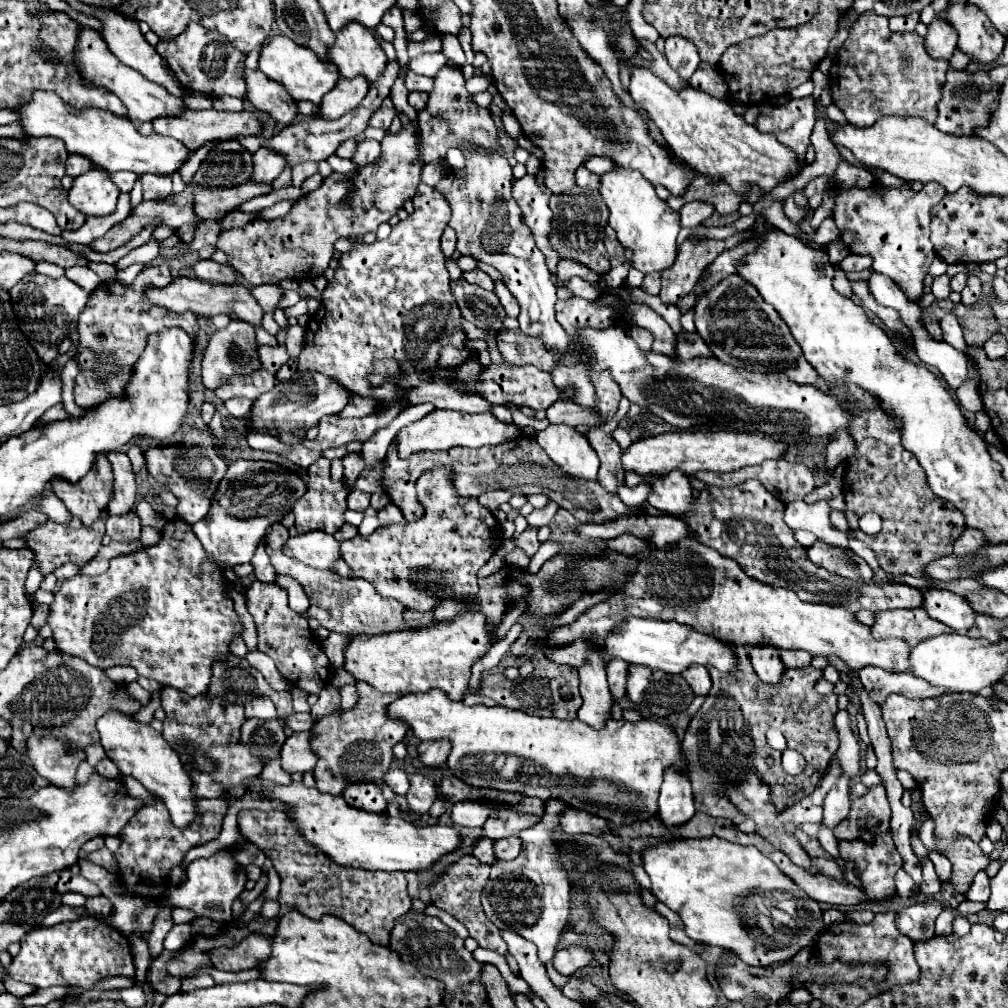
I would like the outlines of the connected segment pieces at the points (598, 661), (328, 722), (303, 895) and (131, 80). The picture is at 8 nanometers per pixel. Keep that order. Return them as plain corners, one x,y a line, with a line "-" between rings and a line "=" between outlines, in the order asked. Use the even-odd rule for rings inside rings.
592,654
584,666
580,666
580,694
584,698
578,720
586,722
588,726
600,730
612,718
610,710
614,706
614,698
608,690
604,660
598,654
=
356,682
358,702
350,710
336,710
322,720
314,722
312,732
312,752
316,752
318,762
314,768
316,788
320,792
328,792
340,796
348,784
374,782
382,784
384,774
392,764
392,748
402,742
408,726
398,720
390,720
386,716
386,704
396,700
396,696
388,696
372,688
368,682
=
242,810
238,814
238,828
242,838
260,846
278,870
281,880
280,916
290,908
298,908
314,920
322,914
332,914
366,934
374,944
388,946
396,918
410,910
410,896
406,892
406,878
402,872
360,872
332,864
324,852
304,844
284,812
=
80,24
78,36
76,36
76,48
74,48
74,64
86,82
108,88
112,94
116,94
122,100
122,104
128,108
128,118
136,128
140,128
144,122
150,122
158,116
174,116
184,110
182,100
170,96
162,86
146,80
136,70
120,64
120,60
116,60
116,56
112,56
112,52
108,52
104,38
94,28

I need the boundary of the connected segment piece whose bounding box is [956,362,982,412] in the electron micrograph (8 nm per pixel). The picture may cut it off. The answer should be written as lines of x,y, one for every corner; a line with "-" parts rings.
970,362
970,382
956,390
960,406
970,410
970,412
980,412
982,410
982,400
980,400
980,394
978,394
976,386
978,386
978,370
974,368
974,362

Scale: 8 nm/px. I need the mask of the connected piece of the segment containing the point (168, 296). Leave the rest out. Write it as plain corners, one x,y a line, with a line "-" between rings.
178,276
178,278
172,278
172,282
164,288
156,288
156,286
144,288
144,296
146,296
148,302
152,302
156,306
164,306
172,312
194,312
196,316
214,316
214,314
234,312
240,320
244,320
248,324
254,324
254,326
260,326
260,320
262,320
260,304
254,300
250,290
244,288
244,286
208,284
204,280
198,280
198,278

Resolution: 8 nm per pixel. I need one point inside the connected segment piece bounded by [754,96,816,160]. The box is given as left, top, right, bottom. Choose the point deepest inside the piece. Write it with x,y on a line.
792,123

